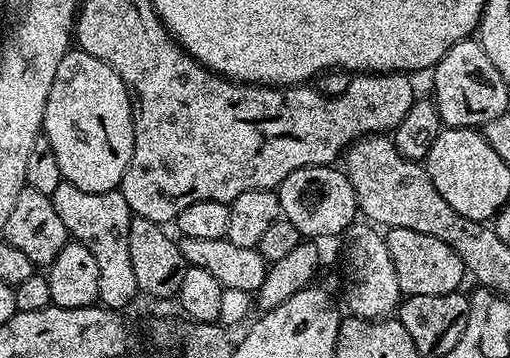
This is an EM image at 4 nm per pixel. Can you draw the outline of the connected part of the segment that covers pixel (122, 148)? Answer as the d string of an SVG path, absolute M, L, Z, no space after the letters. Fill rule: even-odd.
M74 48L55 71L55 83L47 98L43 135L59 159L64 180L83 191L112 193L130 165L134 150L132 97L119 75L107 63Z

